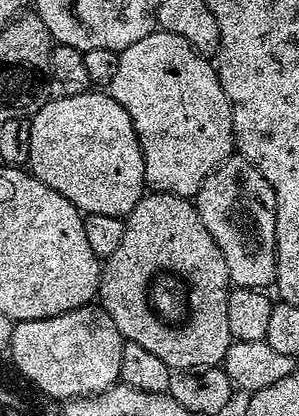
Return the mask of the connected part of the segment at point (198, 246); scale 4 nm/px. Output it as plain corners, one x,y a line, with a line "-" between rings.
152,191
145,193
126,216
122,242
108,259
103,260
98,303
127,342
142,345
146,353
154,353
154,357
166,361
168,367
190,371
197,367
221,366
226,349
234,342
230,324
226,322
229,290
226,257
222,257
222,249
218,249
214,237
206,233
206,225
202,225
202,217
198,217
195,202

